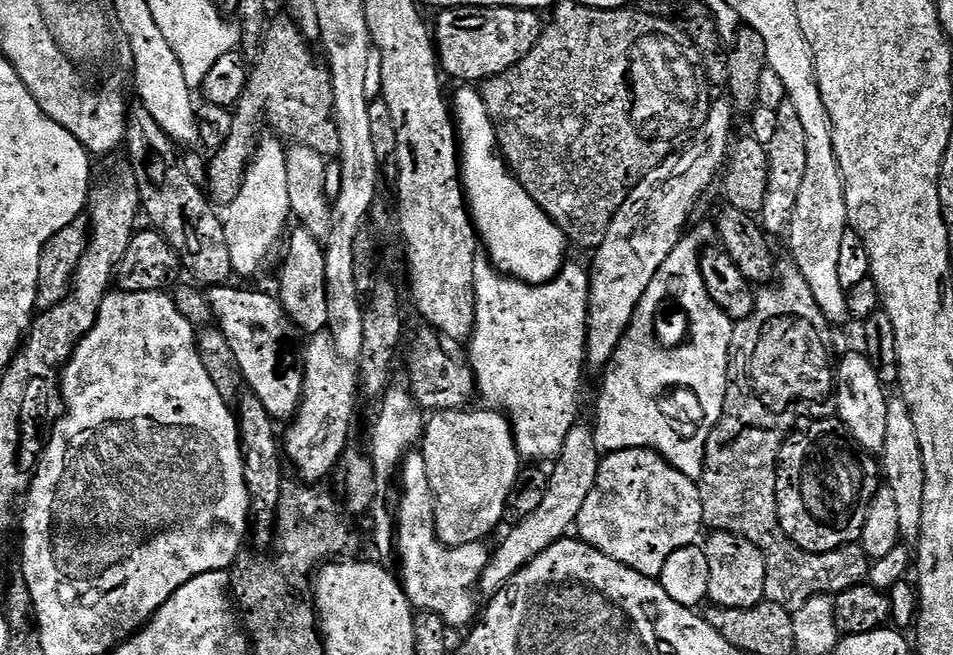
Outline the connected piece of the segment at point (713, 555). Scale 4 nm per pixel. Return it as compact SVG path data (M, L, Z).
M713 531L706 555L711 572L708 595L713 605L722 608L752 608L765 603L768 596L769 560L761 546L734 531Z

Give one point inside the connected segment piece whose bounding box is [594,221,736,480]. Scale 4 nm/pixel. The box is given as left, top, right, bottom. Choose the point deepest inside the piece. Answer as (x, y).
(634, 418)

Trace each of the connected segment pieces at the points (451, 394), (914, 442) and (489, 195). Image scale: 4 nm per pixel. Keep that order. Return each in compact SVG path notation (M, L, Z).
M428 330L419 338L418 348L412 354L410 391L421 408L433 413L467 409L471 405L468 403L478 396L477 378L469 357L460 356L460 348L452 340L455 339L445 338L439 331Z
M895 398L889 401L887 414L887 437L882 451L886 456L884 466L888 475L893 476L891 488L898 505L900 517L900 536L907 543L915 543L920 537L923 527L924 498L925 498L925 466L923 465L923 453L917 438L915 424L913 424L911 409L903 399Z
M475 87L461 88L464 89L457 94L456 100L454 96L454 114L461 145L461 171L465 191L474 218L480 223L483 241L485 238L492 244L492 256L497 260L497 267L511 274L512 260L508 260L508 248L528 248L528 236L548 236L548 232L544 232L544 224L548 224L548 228L555 228L558 222L542 210L543 205L515 176L505 157L495 154L498 132L496 136L483 98L472 89Z

